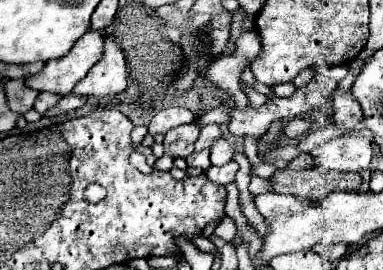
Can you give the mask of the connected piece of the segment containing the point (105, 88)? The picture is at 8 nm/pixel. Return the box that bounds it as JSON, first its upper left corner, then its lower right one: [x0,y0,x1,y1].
[74,36,126,96]

